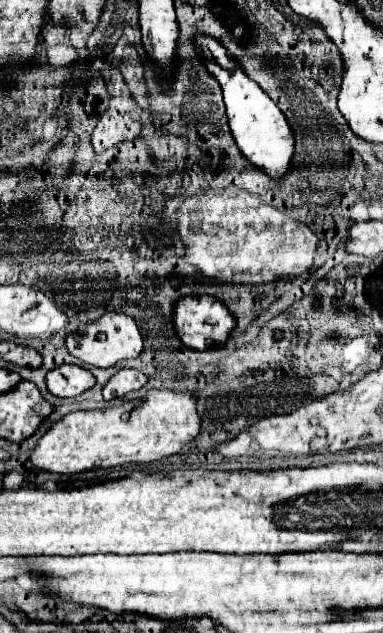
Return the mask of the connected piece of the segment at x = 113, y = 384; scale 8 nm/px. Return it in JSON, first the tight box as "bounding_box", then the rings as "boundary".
{"bounding_box":[104,370,148,400],"boundary":[[[120,370],[116,376],[112,376],[108,380],[108,384],[104,386],[104,400],[114,400],[114,398],[122,398],[128,392],[140,390],[144,384],[148,382],[148,378],[138,372],[138,370]]]}

